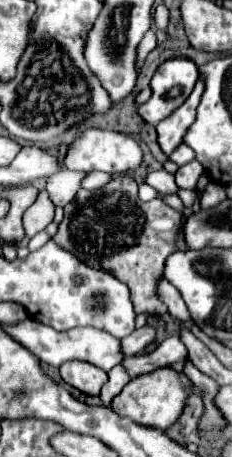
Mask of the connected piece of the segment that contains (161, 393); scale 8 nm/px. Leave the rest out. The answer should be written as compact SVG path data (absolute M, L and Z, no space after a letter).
M161 368L155 370L151 374L143 374L139 378L133 378L117 396L115 400L109 404L119 416L135 420L135 424L143 424L143 426L151 426L151 428L159 428L165 430L169 428L179 414L183 412L183 406L187 402L187 392L185 386L189 384L189 378L169 370L169 368Z

